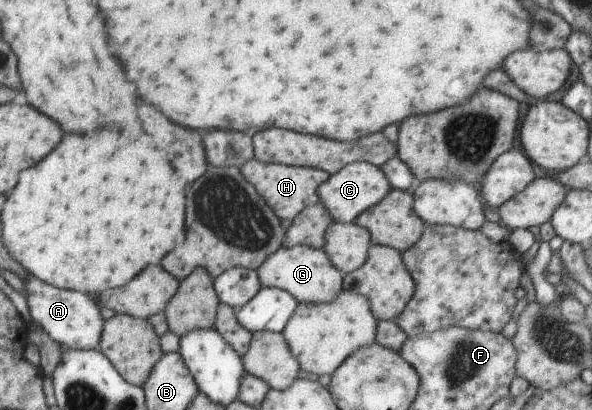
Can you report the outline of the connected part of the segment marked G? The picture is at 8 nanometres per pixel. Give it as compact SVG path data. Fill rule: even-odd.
M307 245L283 247L270 254L255 270L261 287L277 287L287 291L299 303L326 303L339 296L341 290L341 272L330 259L326 251Z

